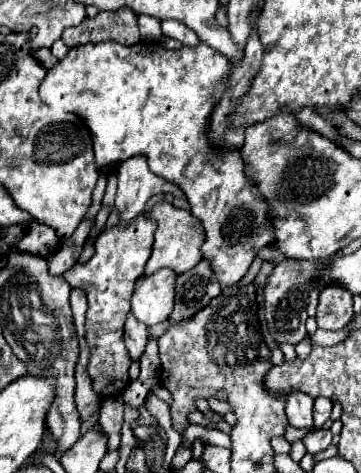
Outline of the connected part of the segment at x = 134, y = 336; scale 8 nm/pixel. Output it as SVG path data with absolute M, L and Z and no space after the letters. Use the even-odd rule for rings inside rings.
M130 311L126 317L126 325L124 325L124 343L126 343L126 349L134 361L140 359L146 339L148 339L148 327L144 323L136 321L136 317Z

